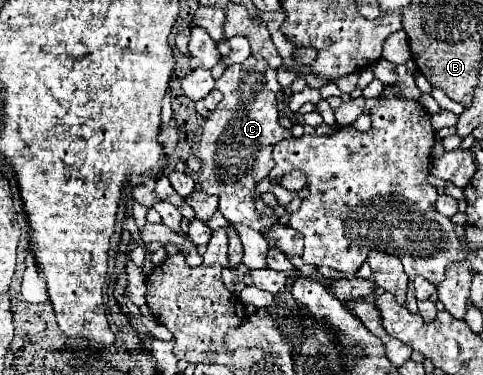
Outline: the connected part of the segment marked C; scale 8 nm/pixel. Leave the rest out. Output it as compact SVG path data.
M252 59L252 63L230 65L224 75L216 79L216 89L222 91L224 99L206 119L198 151L202 161L200 189L218 197L218 209L228 223L246 225L250 229L264 229L270 225L270 219L274 219L256 211L254 187L266 179L274 167L274 145L292 135L290 129L284 129L278 121L278 101L276 95L266 89L264 71L266 63Z

